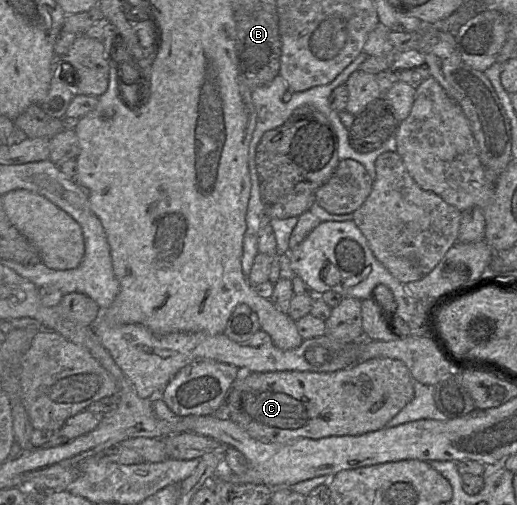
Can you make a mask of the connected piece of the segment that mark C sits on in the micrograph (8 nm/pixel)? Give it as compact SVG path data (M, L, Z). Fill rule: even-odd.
M379 357L333 372L242 372L232 383L224 403L229 410L228 420L252 438L266 443L289 443L300 438L361 435L379 430L386 427L413 396L413 378L406 365L400 360Z

